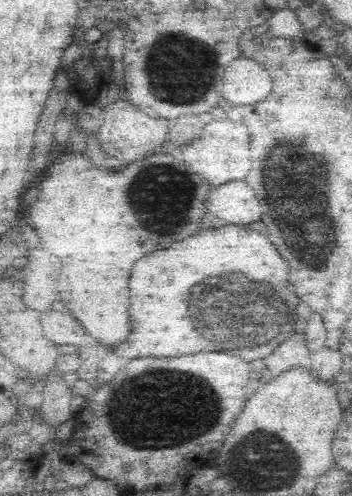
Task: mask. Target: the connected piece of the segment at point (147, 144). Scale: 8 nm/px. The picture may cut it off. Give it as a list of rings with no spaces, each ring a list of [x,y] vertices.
[[[127,98],[118,99],[110,104],[106,110],[103,111],[104,121],[99,126],[98,141],[102,151],[108,155],[114,155],[118,159],[132,159],[136,161],[146,157],[154,147],[158,147],[168,133],[168,125],[160,119],[152,119],[146,113],[138,110],[131,104]]]

